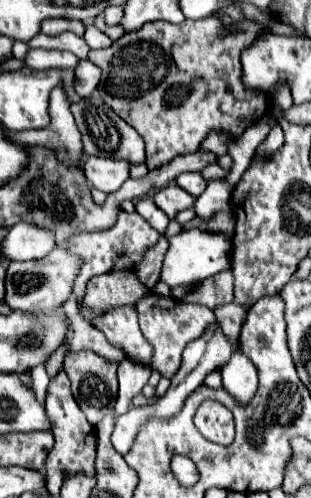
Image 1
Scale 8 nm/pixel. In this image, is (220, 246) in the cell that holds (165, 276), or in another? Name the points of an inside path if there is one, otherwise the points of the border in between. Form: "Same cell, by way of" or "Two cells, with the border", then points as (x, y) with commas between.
Same cell, by way of (191, 255)

